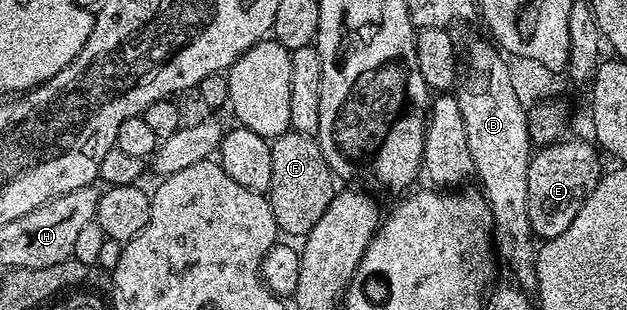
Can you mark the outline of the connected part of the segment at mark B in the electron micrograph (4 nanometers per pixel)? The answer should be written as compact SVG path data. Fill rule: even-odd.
M475 41L469 48L469 74L462 79L456 91L460 114L466 127L467 146L471 153L476 179L479 178L483 195L492 211L495 246L511 268L516 285L526 293L534 293L538 286L537 240L527 218L527 174L532 160L533 143L529 136L526 118L528 111L513 89L508 59L488 41Z

